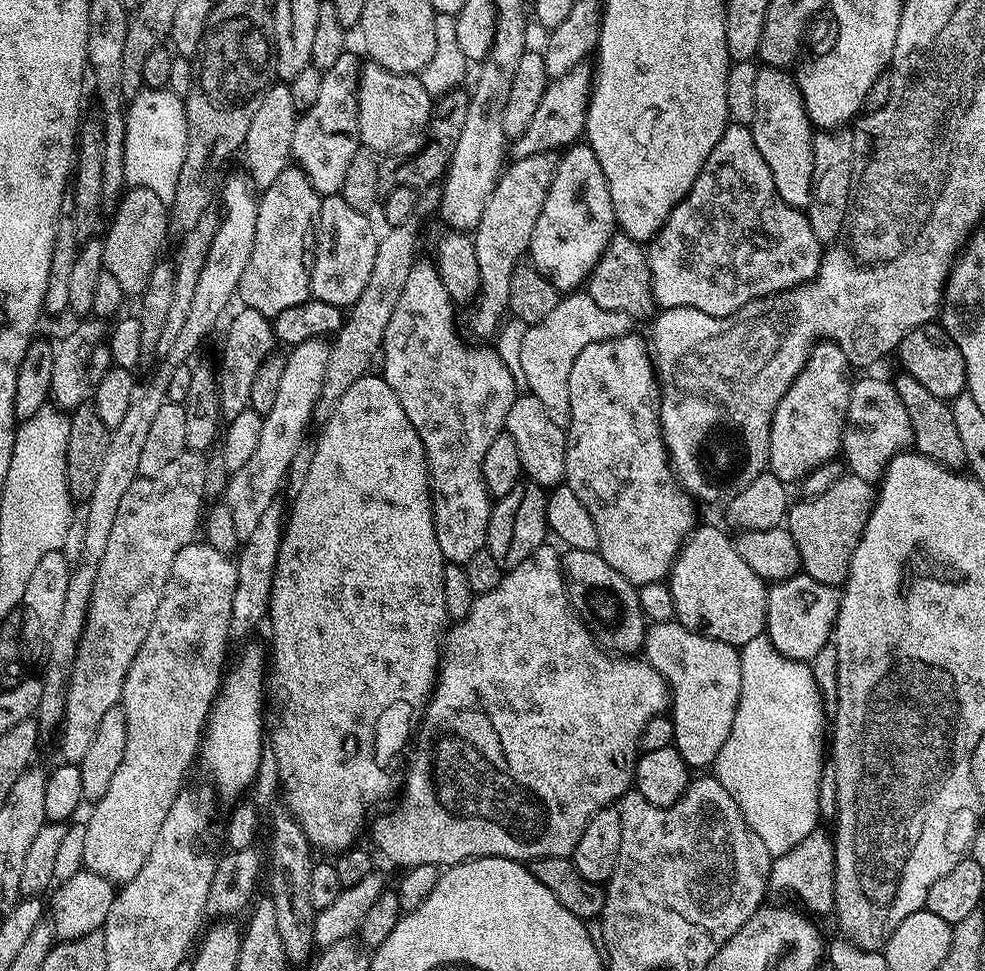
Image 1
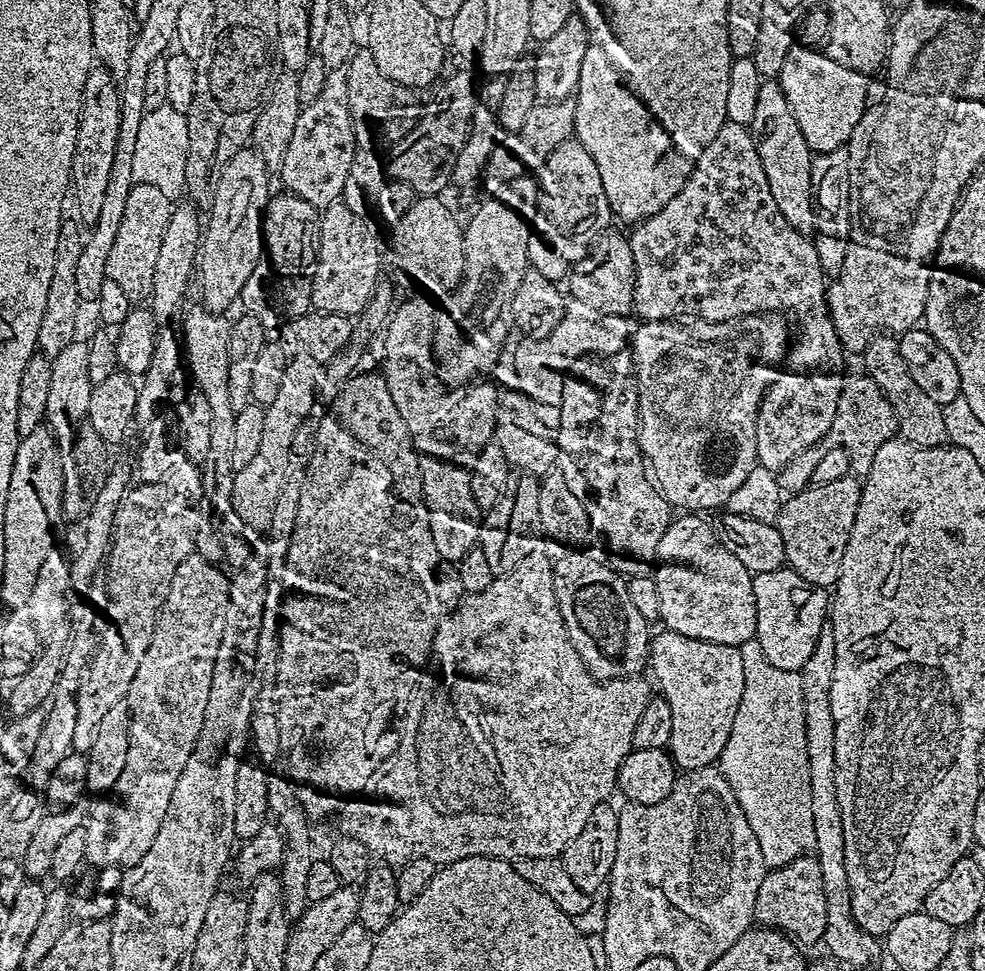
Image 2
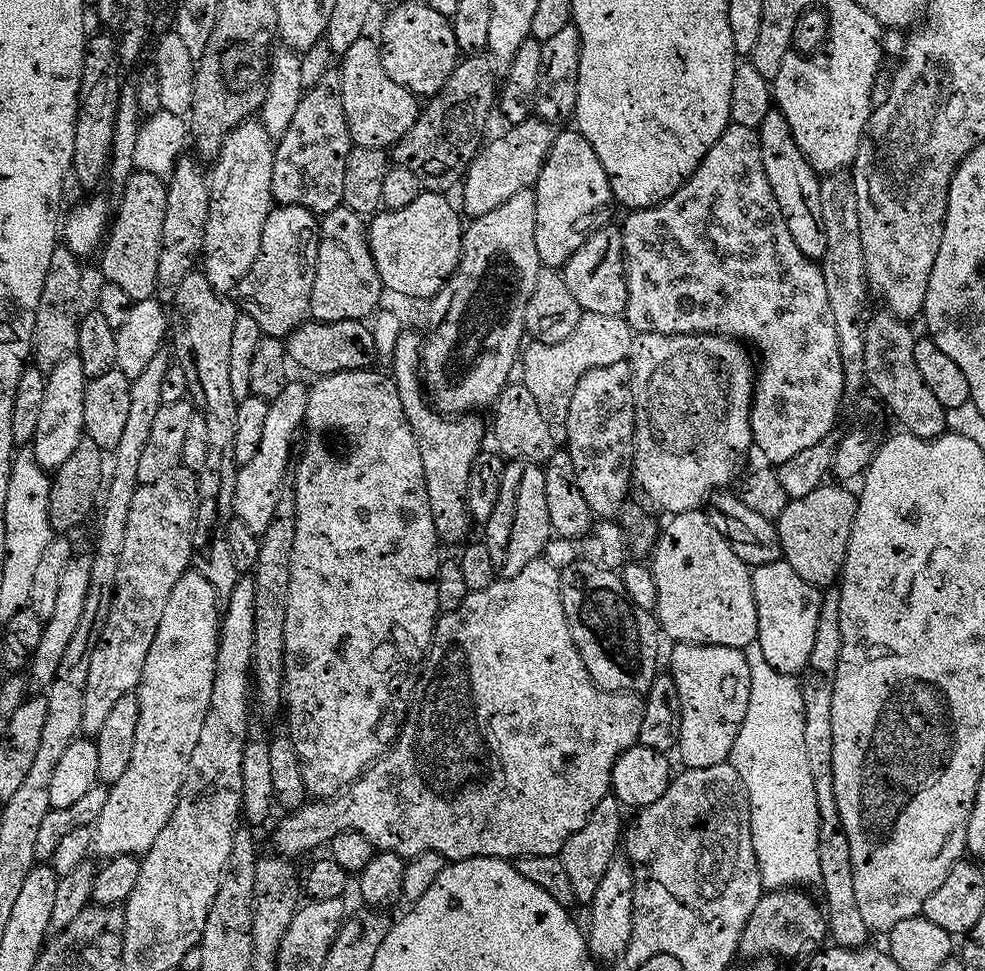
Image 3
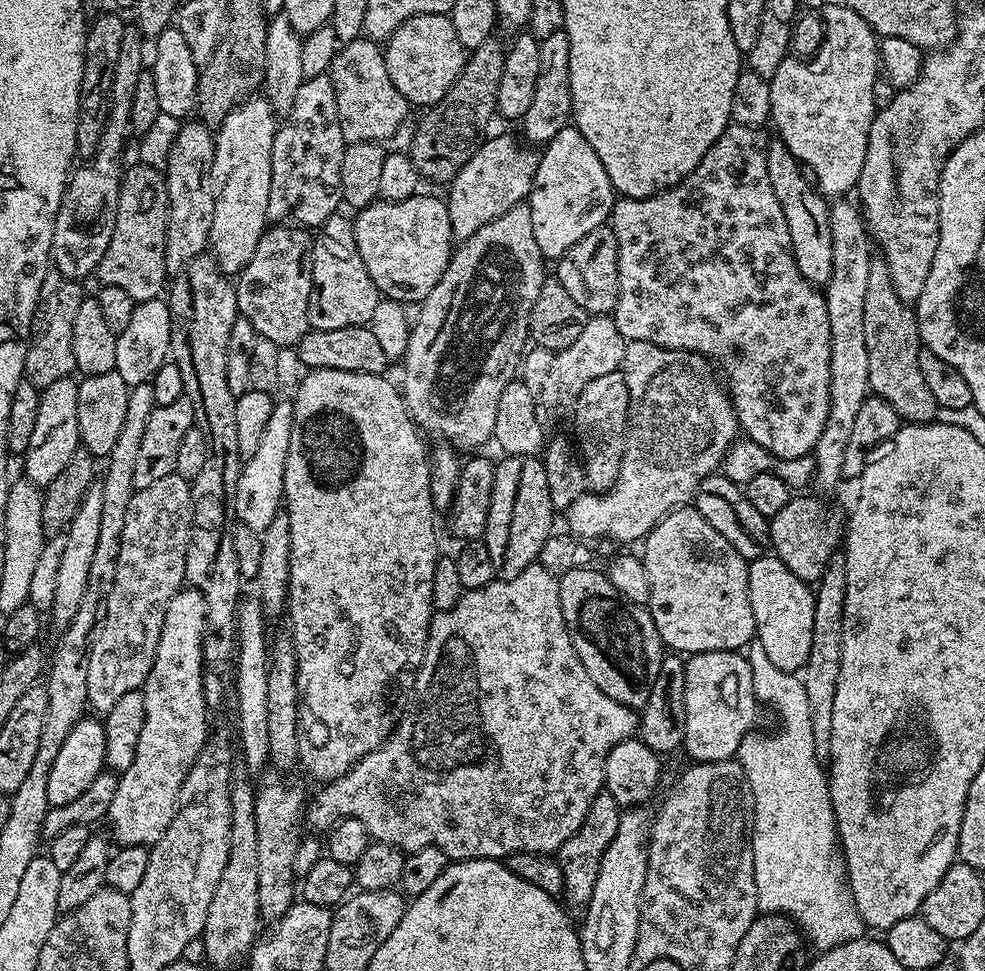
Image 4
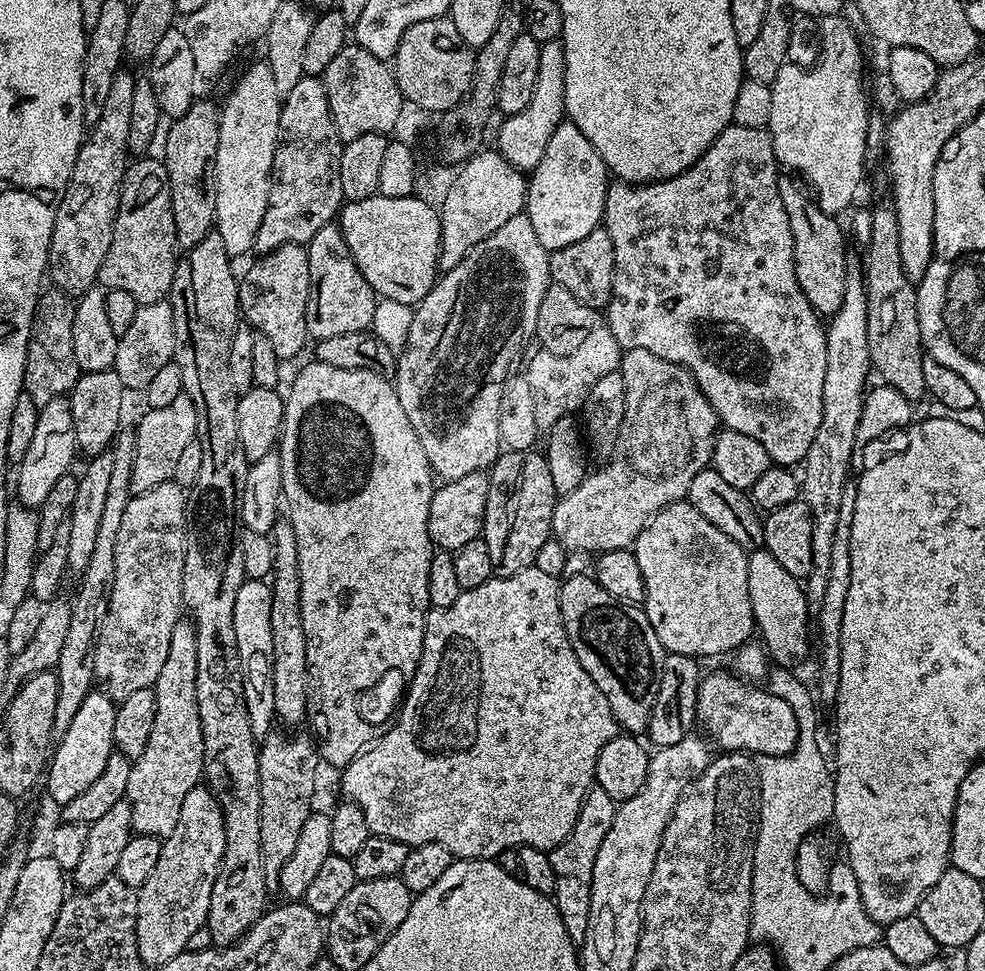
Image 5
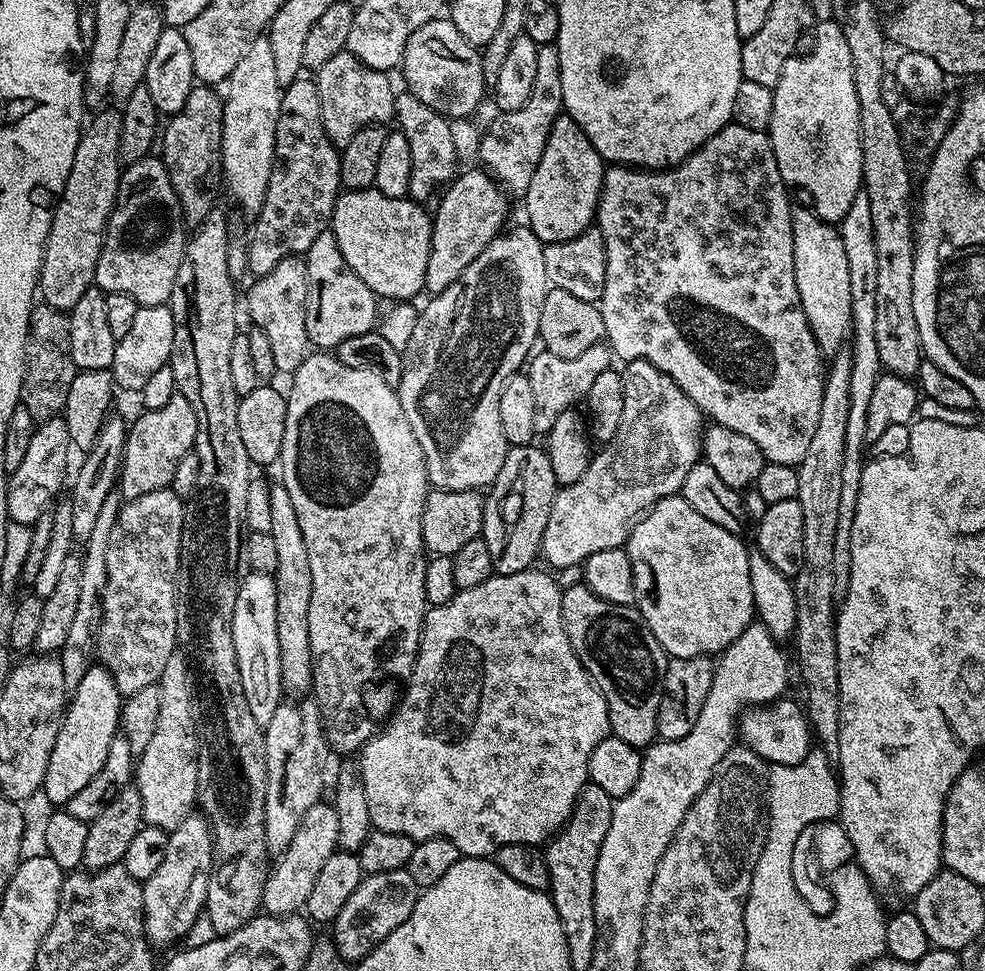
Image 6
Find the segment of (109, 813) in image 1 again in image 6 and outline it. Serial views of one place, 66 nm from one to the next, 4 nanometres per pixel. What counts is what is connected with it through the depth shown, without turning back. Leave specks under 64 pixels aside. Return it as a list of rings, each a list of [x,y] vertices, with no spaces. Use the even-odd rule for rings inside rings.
[[[177,654],[166,662],[166,670],[160,675],[160,693],[162,706],[158,710],[158,726],[154,730],[154,739],[142,750],[134,769],[134,786],[142,798],[143,823],[158,826],[166,833],[173,832],[186,817],[193,815],[198,801],[198,750],[200,743],[196,737],[196,723],[192,713],[192,669],[183,655]]]

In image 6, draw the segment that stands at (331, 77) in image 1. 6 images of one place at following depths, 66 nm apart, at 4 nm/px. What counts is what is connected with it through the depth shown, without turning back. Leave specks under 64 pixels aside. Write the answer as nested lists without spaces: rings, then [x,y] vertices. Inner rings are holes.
[[[301,78],[283,89],[281,94],[281,114],[276,126],[276,160],[272,164],[264,205],[255,213],[252,237],[246,240],[248,272],[253,277],[265,276],[274,270],[274,266],[278,266],[278,262],[282,262],[282,258],[307,252],[310,242],[314,242],[314,238],[318,238],[318,234],[331,225],[332,211],[341,191],[340,153],[322,126],[322,102],[318,102],[318,86],[315,79]]]

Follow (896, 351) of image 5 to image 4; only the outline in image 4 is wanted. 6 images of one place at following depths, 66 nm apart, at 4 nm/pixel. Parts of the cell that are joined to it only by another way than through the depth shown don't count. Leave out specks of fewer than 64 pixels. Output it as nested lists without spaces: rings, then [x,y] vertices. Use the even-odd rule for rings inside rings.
[[[873,258],[870,262],[870,282],[862,314],[862,326],[866,326],[866,355],[870,358],[869,389],[890,402],[901,421],[910,424],[933,423],[937,407],[934,394],[930,394],[930,386],[926,386],[926,378],[922,378],[920,327],[913,305],[898,298],[888,264],[883,258]]]

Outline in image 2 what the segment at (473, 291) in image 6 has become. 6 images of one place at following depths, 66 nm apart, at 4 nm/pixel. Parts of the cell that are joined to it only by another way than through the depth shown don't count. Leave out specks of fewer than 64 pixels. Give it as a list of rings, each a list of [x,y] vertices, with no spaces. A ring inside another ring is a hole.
[[[525,174],[514,178],[508,184],[503,185],[499,189],[500,192],[493,200],[484,200],[476,208],[476,213],[464,224],[464,253],[466,254],[466,262],[468,265],[464,268],[464,279],[460,281],[457,288],[447,293],[448,300],[442,304],[442,315],[436,321],[436,342],[434,351],[436,353],[436,367],[443,379],[452,386],[467,386],[473,382],[479,381],[483,372],[488,372],[500,360],[500,351],[504,348],[504,343],[508,340],[508,335],[514,332],[516,318],[514,316],[514,294],[518,294],[518,286],[522,286],[522,278],[528,272],[530,267],[528,263],[528,255],[530,254],[530,238],[534,235],[532,220],[536,216],[536,207],[540,201],[540,186],[537,177],[532,174]]]

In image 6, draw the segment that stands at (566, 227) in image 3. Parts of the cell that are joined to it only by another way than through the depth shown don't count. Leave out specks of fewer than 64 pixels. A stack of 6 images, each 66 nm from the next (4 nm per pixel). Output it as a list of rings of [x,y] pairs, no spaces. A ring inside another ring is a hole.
[[[567,114],[560,115],[550,130],[550,138],[546,138],[546,150],[542,150],[542,158],[538,158],[534,178],[530,178],[528,191],[522,197],[524,208],[528,211],[527,227],[531,228],[541,244],[566,242],[593,227],[605,171],[605,161],[601,160],[598,150],[594,150],[590,138],[586,138],[578,122],[571,120]]]

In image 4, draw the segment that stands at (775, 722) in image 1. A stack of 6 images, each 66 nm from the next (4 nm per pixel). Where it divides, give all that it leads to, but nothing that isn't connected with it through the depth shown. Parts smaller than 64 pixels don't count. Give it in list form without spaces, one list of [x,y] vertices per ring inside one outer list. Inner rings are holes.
[[[758,642],[748,645],[746,655],[752,671],[757,701],[761,705],[769,704],[774,711],[780,712],[781,720],[780,729],[773,736],[749,734],[740,743],[735,755],[752,787],[750,839],[754,858],[757,909],[764,914],[787,914],[803,929],[806,936],[808,931],[816,950],[825,950],[842,942],[861,939],[866,932],[865,922],[852,900],[845,873],[838,864],[836,869],[836,864],[832,861],[838,842],[836,815],[832,809],[825,765],[816,756],[814,726],[810,726],[810,698],[805,681],[795,672],[778,670],[778,666],[770,662],[766,650],[762,650]]]

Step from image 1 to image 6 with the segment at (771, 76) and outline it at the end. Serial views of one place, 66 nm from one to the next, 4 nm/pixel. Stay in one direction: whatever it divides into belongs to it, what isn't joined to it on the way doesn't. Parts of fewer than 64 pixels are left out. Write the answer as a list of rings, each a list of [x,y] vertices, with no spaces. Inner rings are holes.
[[[793,207],[794,278],[798,282],[798,298],[820,347],[820,355],[831,358],[845,347],[852,327],[850,271],[840,229],[828,224],[811,207]]]

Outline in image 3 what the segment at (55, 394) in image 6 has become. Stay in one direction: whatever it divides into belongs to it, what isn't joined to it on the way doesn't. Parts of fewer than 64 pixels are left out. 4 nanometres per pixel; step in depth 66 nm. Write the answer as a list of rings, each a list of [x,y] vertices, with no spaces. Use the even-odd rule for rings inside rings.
[[[57,246],[54,254],[50,254],[50,270],[46,270],[46,282],[42,282],[42,294],[38,298],[38,306],[34,314],[34,330],[32,331],[31,359],[35,367],[53,368],[62,362],[62,358],[73,355],[77,351],[80,319],[80,264],[81,261],[70,249]]]

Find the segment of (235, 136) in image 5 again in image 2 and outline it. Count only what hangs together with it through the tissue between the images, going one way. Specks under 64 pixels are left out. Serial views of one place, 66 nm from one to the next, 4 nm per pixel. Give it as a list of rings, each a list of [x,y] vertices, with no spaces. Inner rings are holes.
[[[245,146],[239,152],[235,152],[233,156],[227,157],[219,165],[218,171],[214,177],[214,187],[210,197],[210,205],[208,216],[206,212],[206,223],[202,228],[200,244],[196,248],[196,258],[194,261],[194,280],[200,287],[199,299],[205,308],[211,308],[213,312],[223,313],[227,304],[236,304],[240,298],[240,291],[246,282],[246,278],[250,278],[250,274],[254,270],[254,266],[260,261],[262,249],[264,247],[264,237],[262,229],[264,227],[264,207],[270,199],[270,191],[268,192],[268,176],[270,169],[264,163],[256,151],[251,147]]]

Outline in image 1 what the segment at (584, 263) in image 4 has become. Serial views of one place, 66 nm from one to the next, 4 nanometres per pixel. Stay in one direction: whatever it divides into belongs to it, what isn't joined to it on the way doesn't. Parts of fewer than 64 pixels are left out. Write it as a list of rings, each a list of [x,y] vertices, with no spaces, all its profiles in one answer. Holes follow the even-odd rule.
[[[615,231],[608,240],[606,250],[598,258],[594,270],[588,275],[586,291],[598,306],[606,310],[618,310],[631,316],[633,321],[647,321],[654,312],[652,279],[648,269],[648,254],[641,241],[630,238],[622,231]]]

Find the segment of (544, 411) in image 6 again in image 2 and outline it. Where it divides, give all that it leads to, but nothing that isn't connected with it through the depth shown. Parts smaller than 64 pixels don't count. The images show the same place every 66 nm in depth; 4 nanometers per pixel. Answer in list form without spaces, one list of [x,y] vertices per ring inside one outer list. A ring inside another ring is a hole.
[[[572,300],[564,309],[562,322],[544,338],[528,338],[516,352],[516,372],[520,375],[519,391],[524,392],[541,409],[558,410],[562,406],[564,377],[572,365],[590,356],[612,356],[629,347],[634,331],[633,321],[618,314],[601,314],[586,302]]]

